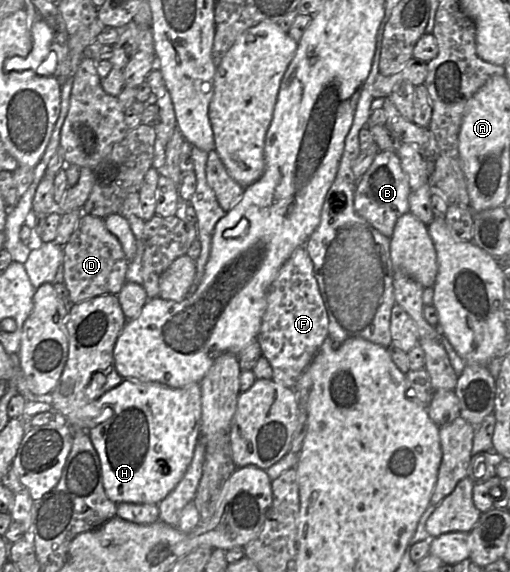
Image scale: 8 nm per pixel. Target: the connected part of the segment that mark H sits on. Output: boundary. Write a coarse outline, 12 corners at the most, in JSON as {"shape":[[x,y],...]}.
{"shape":[[200,383],[86,405],[115,504],[159,504],[200,437]]}

